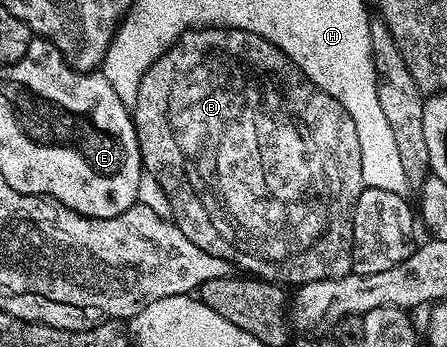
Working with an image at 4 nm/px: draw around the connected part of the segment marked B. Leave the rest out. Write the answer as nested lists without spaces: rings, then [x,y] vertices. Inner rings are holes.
[[[196,27],[184,31],[179,40],[160,59],[153,61],[153,65],[149,65],[149,69],[141,77],[139,88],[137,89],[137,97],[135,98],[135,105],[131,111],[131,120],[135,123],[135,132],[137,133],[137,145],[143,158],[144,172],[157,179],[157,185],[161,185],[161,189],[165,191],[165,197],[169,197],[171,219],[175,226],[181,229],[181,233],[185,233],[185,237],[189,237],[189,241],[193,241],[193,245],[197,245],[197,249],[205,249],[205,253],[211,253],[217,257],[221,257],[233,265],[238,264],[238,259],[242,255],[247,259],[260,259],[263,262],[264,272],[262,271],[262,274],[268,280],[280,285],[288,285],[287,283],[291,283],[290,285],[298,285],[308,283],[309,281],[329,281],[337,277],[350,275],[351,250],[353,249],[353,223],[347,223],[347,221],[353,221],[353,217],[345,217],[345,213],[339,213],[339,219],[337,219],[337,207],[335,207],[333,199],[329,199],[323,193],[311,191],[311,187],[307,191],[303,189],[295,197],[279,197],[269,187],[267,177],[265,177],[265,165],[263,165],[263,161],[277,161],[275,165],[279,165],[279,159],[263,159],[261,157],[261,147],[259,147],[259,137],[257,137],[257,121],[259,119],[267,119],[267,117],[287,117],[289,119],[287,123],[291,123],[293,129],[299,129],[299,135],[305,141],[305,145],[303,145],[305,151],[315,151],[321,157],[323,155],[331,157],[331,151],[335,149],[335,145],[337,147],[347,147],[347,153],[343,153],[343,157],[333,159],[333,161],[339,161],[339,165],[343,165],[343,171],[347,171],[347,175],[349,175],[349,177],[343,177],[343,179],[349,179],[351,181],[349,185],[353,187],[351,191],[341,191],[341,195],[343,195],[345,201],[361,197],[365,186],[361,177],[361,141],[357,141],[356,126],[353,125],[352,118],[347,113],[347,108],[339,102],[338,98],[321,90],[281,48],[273,45],[268,39],[261,37],[257,33],[249,33],[236,27]],[[273,107],[279,107],[277,109],[279,115],[267,115],[269,109],[273,109]],[[315,121],[321,121],[321,123],[327,121],[327,127],[313,125]],[[339,139],[347,141],[347,145],[339,145]]]

